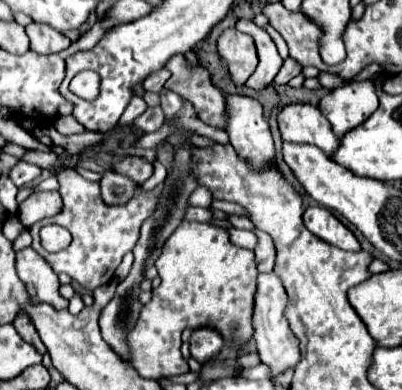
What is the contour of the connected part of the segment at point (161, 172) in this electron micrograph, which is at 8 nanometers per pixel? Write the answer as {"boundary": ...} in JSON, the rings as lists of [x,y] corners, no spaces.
{"boundary":[[[156,160],[155,163],[153,164],[154,170],[152,176],[144,182],[141,187],[144,190],[152,190],[155,188],[155,186],[159,185],[162,183],[165,178],[167,177],[167,170],[166,168],[159,162],[159,160]]]}

